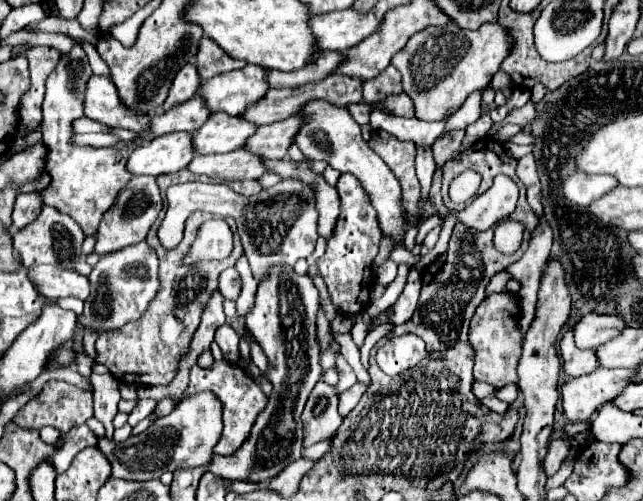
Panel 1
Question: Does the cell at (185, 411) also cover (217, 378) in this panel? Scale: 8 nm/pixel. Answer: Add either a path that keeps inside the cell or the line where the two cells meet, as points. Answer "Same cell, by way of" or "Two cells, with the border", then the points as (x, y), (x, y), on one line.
Two cells, with the border (182, 397), (191, 397), (195, 393), (205, 392), (208, 389), (220, 400), (222, 405), (223, 431), (221, 431), (220, 441), (213, 447), (213, 453)

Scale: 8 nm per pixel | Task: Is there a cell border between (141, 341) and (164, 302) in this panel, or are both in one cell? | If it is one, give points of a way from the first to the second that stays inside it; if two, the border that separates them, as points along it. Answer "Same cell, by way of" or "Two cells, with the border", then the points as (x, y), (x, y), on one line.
Same cell, by way of (153, 323)

